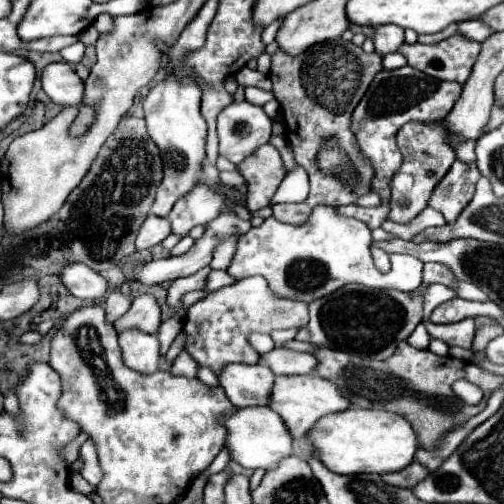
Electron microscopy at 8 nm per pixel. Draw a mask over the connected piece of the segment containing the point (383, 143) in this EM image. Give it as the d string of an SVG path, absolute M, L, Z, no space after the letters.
M413 67L381 71L373 79L373 83L367 89L365 97L361 99L361 103L355 107L351 129L357 137L357 143L359 143L363 155L371 161L371 165L377 173L377 177L373 177L373 189L383 195L383 205L379 205L379 207L362 207L355 204L341 206L338 208L338 213L367 223L369 229L381 227L383 219L389 213L389 181L401 165L401 153L399 153L397 141L395 141L397 131L409 121L443 119L451 111L451 107L457 103L459 95L461 95L459 83L431 79L429 75L423 75L421 71L415 71Z

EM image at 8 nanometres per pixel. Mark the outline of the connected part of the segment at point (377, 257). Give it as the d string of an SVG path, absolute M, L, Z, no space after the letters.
M372 246L371 255L374 260L375 267L377 267L377 269L379 269L381 273L387 273L387 271L391 269L389 255L386 252L384 252L384 250Z

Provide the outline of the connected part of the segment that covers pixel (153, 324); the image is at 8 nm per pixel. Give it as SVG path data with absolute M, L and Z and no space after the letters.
M149 293L137 295L129 307L129 311L117 319L117 331L137 327L147 333L157 333L157 327L161 323L161 305L157 299Z

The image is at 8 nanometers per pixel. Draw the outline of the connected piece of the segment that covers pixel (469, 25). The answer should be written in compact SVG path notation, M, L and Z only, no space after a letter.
M469 19L469 21L461 21L459 25L459 35L471 39L471 41L485 41L493 31L487 29L485 23L479 23L479 19Z

